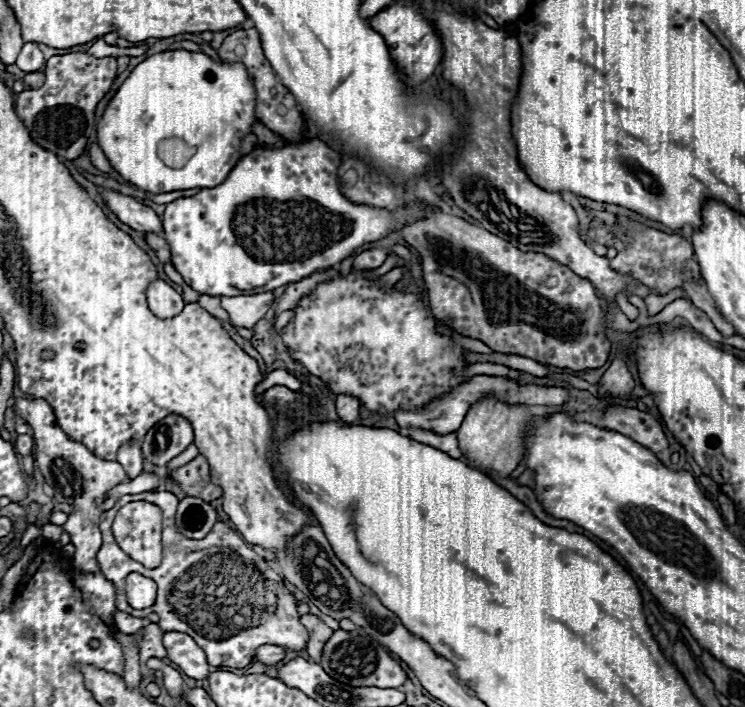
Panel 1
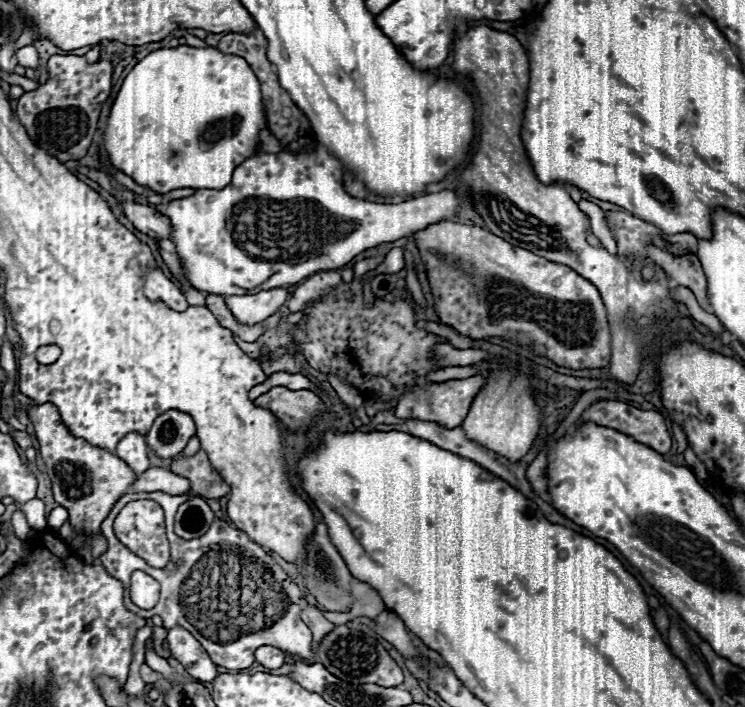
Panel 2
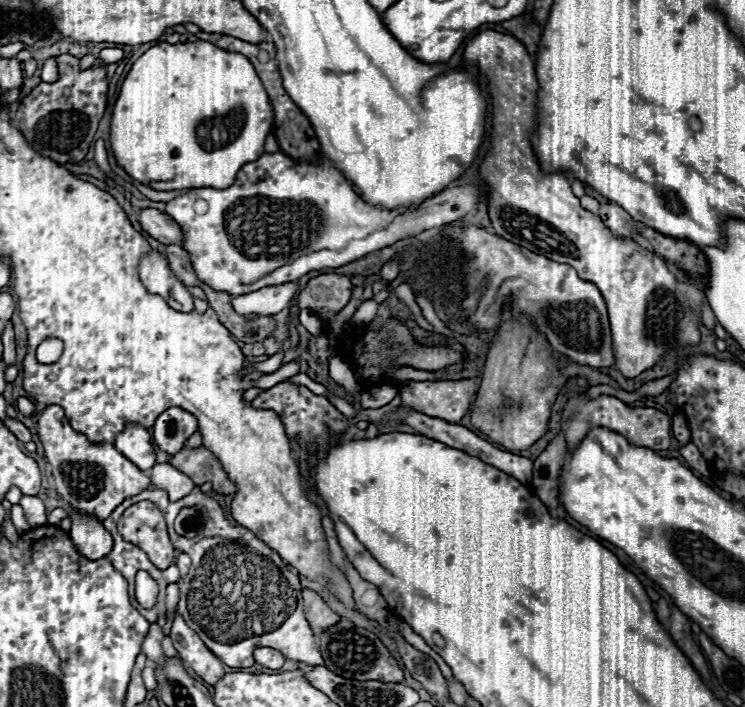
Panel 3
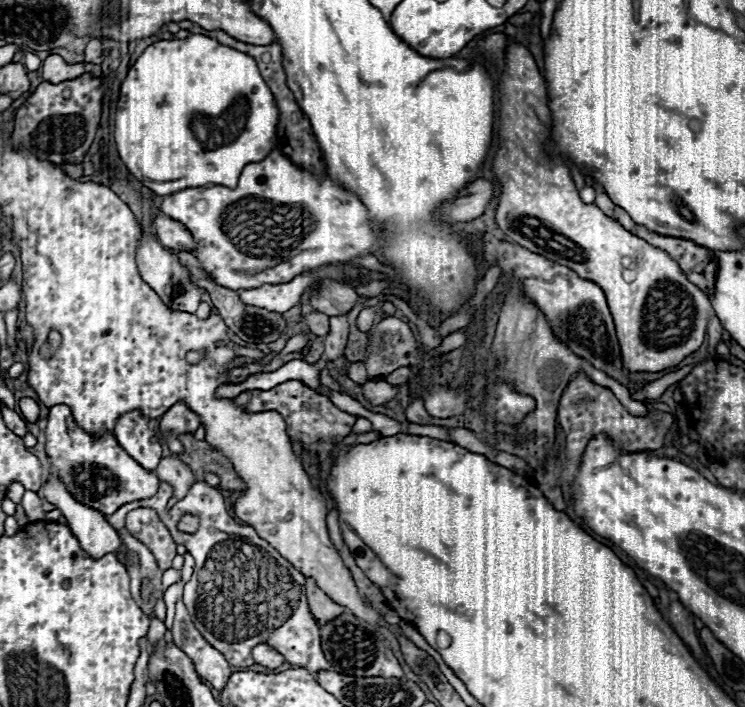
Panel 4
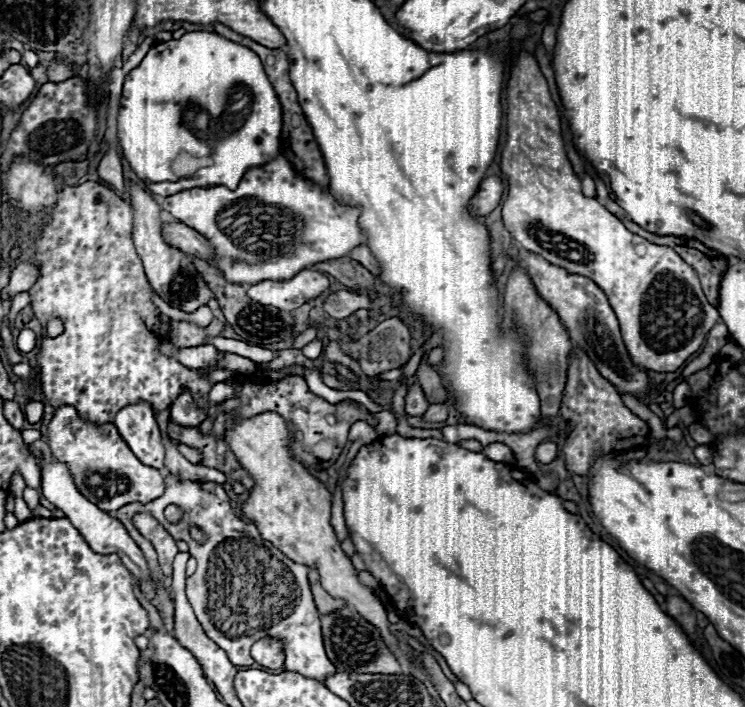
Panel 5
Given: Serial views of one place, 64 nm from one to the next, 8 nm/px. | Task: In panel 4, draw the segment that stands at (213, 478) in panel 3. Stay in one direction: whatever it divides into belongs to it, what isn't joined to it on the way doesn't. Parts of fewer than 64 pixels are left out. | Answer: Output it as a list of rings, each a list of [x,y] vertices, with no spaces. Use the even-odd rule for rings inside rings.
[[[182,434],[180,442],[184,444],[188,454],[182,454],[186,464],[192,468],[192,472],[200,478],[204,472],[216,472],[220,476],[220,488],[226,490],[244,490],[246,484],[236,474],[234,466],[228,458],[224,458],[222,452],[218,452],[214,446],[210,446],[204,440],[196,440],[194,434]]]

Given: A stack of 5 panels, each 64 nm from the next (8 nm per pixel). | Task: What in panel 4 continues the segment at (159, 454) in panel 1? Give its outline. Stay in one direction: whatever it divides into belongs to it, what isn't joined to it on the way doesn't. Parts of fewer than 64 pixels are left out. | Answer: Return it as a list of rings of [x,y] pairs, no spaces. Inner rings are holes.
[[[176,402],[160,422],[160,432],[166,436],[166,446],[174,454],[182,454],[184,446],[180,444],[178,436],[184,432],[196,432],[200,426],[200,416],[192,412],[184,402]]]

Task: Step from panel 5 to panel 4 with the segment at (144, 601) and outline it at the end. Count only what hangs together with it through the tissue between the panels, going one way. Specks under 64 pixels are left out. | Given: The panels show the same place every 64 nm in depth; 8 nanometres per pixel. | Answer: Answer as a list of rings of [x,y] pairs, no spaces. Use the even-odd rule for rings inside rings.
[[[154,616],[154,618],[150,620],[150,630],[148,630],[148,640],[150,640],[150,644],[154,646],[158,640],[162,640],[162,638],[164,638],[164,632],[166,632],[164,622]]]

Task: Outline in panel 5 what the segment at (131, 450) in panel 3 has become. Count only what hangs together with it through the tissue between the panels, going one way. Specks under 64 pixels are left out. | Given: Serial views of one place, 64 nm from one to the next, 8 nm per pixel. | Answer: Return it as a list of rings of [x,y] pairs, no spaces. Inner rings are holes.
[[[140,400],[124,406],[116,412],[114,424],[142,464],[164,470],[164,446],[152,404]]]

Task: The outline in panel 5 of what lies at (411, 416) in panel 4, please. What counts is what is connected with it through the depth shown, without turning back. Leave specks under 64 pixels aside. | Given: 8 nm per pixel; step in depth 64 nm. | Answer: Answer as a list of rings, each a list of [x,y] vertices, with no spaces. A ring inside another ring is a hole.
[[[412,384],[406,394],[406,412],[410,416],[422,416],[426,410],[426,396],[420,388],[420,384]]]

